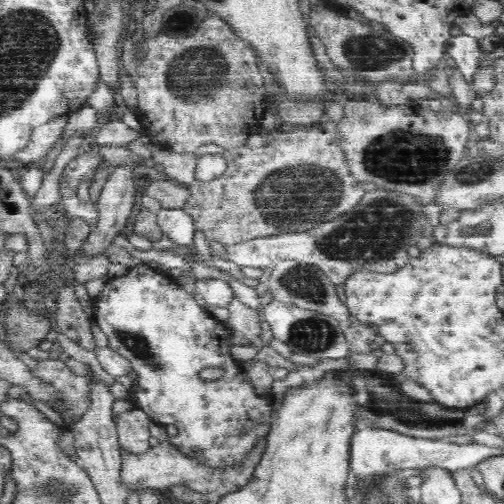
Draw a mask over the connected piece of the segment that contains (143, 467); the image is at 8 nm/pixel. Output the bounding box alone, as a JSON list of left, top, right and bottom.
[120,436,267,496]

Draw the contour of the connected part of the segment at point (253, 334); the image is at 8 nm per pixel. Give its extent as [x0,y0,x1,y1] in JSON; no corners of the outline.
[226,296,266,348]

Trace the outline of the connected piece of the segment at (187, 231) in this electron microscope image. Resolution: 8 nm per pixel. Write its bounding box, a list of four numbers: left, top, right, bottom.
[157,208,194,247]

